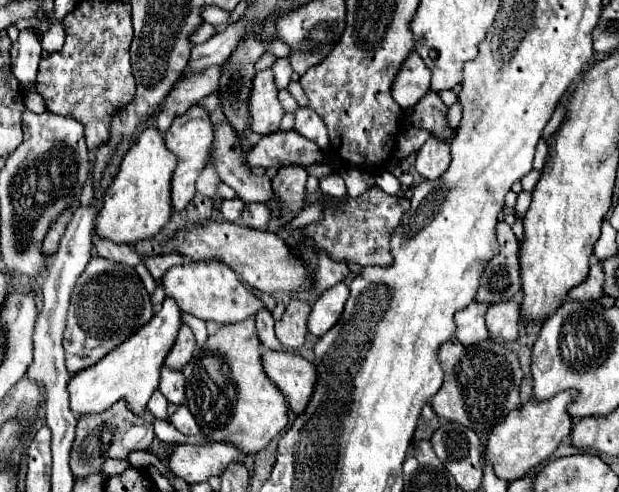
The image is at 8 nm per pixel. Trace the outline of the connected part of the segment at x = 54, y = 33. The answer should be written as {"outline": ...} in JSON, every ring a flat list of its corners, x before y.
{"outline":[[53,23,49,27,47,33,43,33,43,39,41,39,41,45,45,51,53,53,57,49,61,49,65,43,65,31,63,31,63,25,61,23]]}

